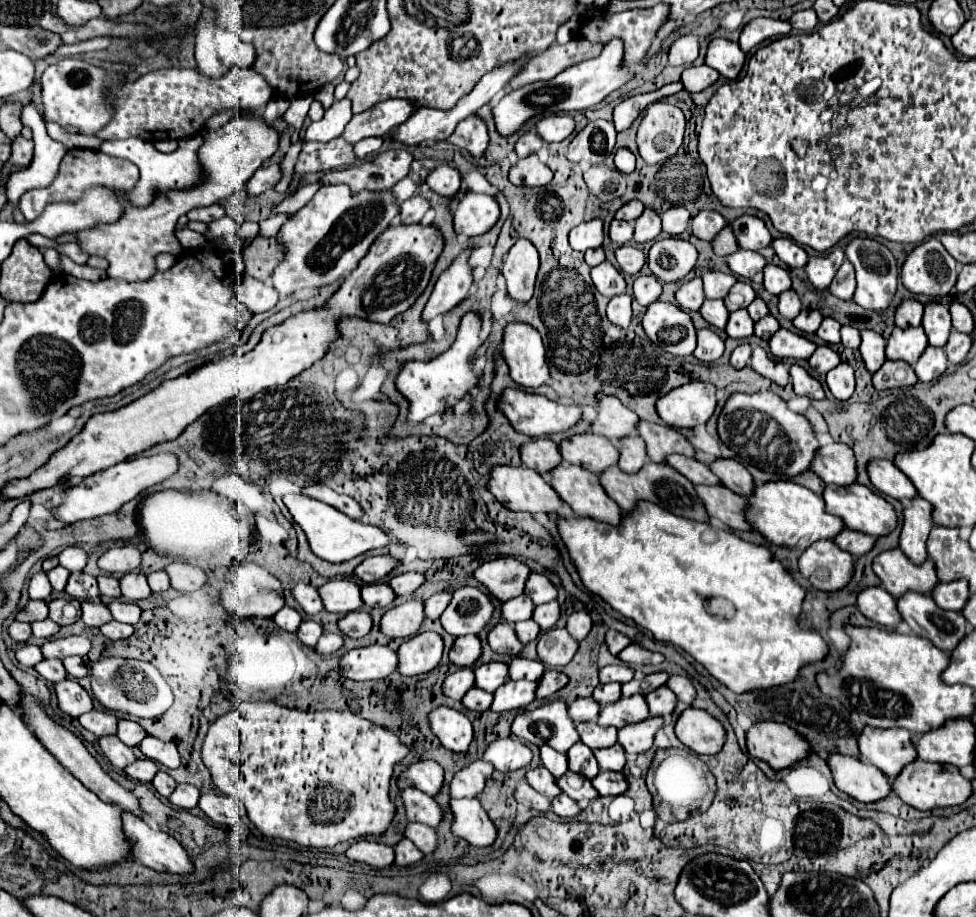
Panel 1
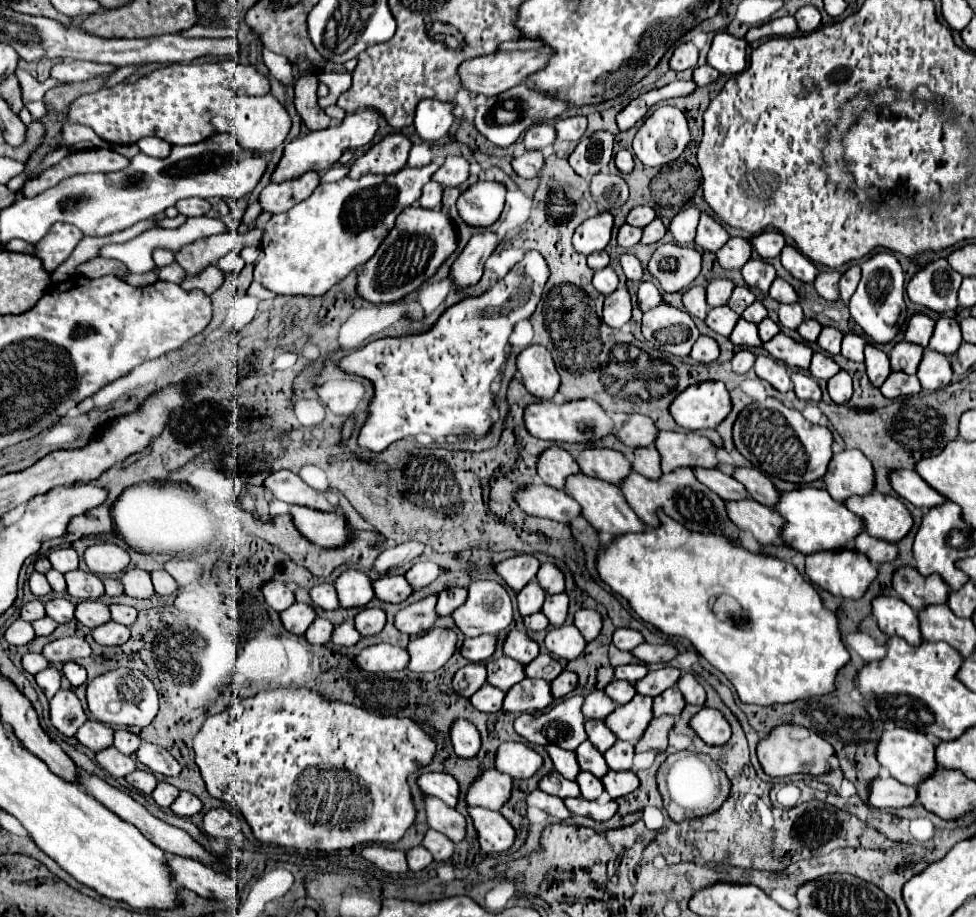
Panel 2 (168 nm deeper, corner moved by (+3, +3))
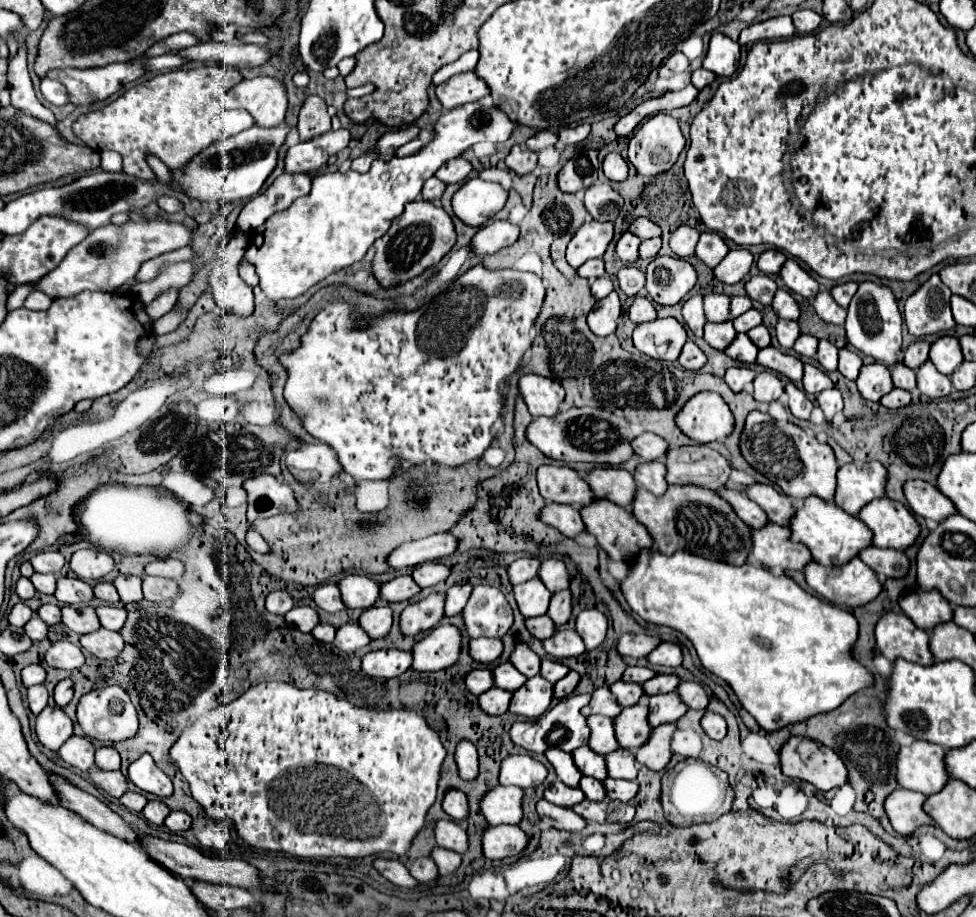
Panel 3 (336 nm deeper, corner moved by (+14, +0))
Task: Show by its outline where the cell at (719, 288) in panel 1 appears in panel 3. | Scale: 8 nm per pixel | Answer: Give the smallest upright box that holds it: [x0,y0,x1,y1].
[704,293,732,323]

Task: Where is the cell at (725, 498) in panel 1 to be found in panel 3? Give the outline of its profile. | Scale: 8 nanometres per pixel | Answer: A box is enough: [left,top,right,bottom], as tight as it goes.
[752,523,814,571]

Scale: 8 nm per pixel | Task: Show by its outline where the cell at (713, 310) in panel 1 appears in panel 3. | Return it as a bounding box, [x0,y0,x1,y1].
[704,323,736,351]

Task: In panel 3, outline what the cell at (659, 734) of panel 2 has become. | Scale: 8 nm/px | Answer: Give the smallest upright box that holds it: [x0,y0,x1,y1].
[636,723,676,771]

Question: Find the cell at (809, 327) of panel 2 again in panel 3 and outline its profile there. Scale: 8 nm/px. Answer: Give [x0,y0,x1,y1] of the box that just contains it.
[794,335,818,357]

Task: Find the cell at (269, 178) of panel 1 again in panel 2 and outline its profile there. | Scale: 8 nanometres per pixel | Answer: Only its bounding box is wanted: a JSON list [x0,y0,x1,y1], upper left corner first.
[271,108,381,182]

